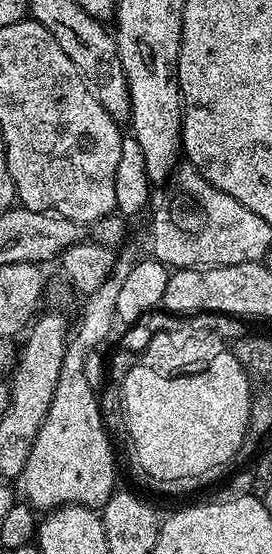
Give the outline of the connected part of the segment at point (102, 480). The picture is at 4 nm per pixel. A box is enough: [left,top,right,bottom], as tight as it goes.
[23,255,134,510]

